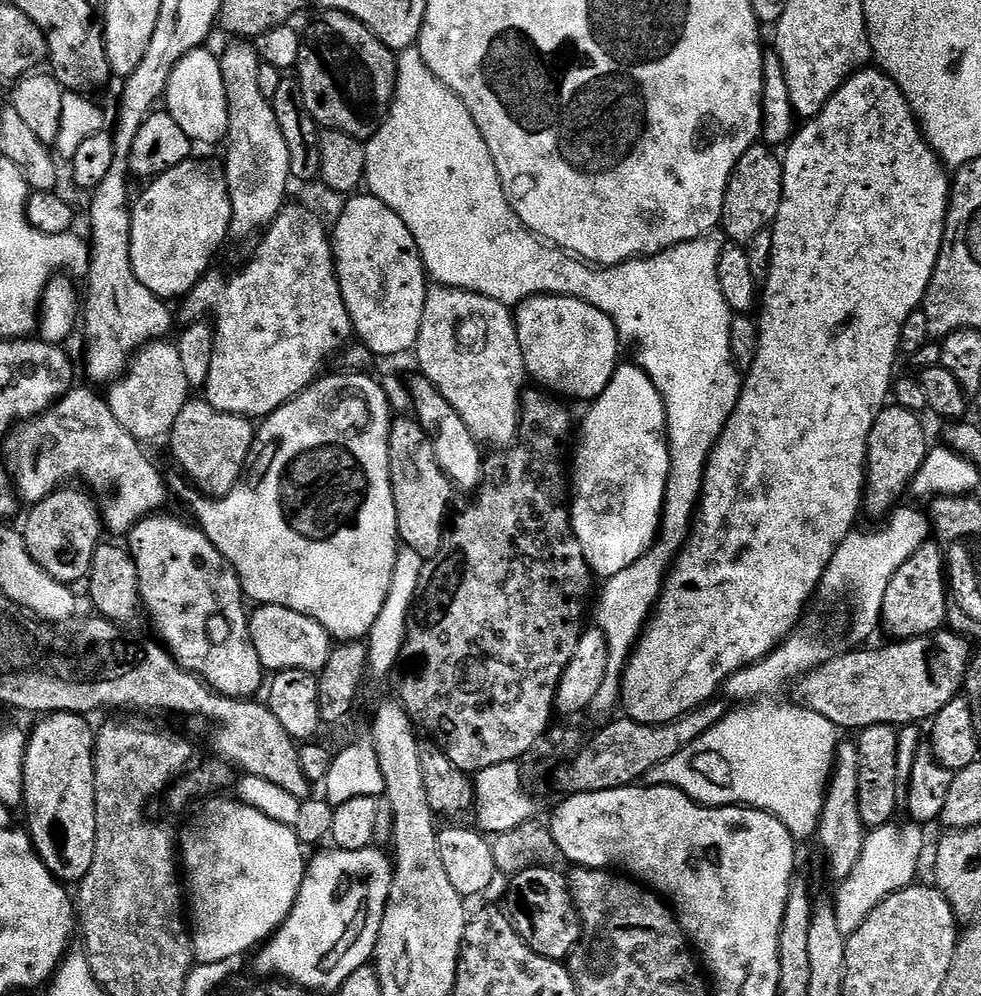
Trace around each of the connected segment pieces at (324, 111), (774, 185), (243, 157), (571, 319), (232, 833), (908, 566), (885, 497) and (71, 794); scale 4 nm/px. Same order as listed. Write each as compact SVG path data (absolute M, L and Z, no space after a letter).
M331 10L319 14L321 16L308 29L303 29L298 62L294 69L302 86L302 98L306 98L306 110L310 110L321 129L345 132L361 142L367 141L379 130L396 97L397 53L385 46L358 18Z
M752 145L732 172L724 195L723 218L720 223L721 229L724 228L728 236L725 234L725 237L731 243L747 245L754 234L765 231L775 220L781 198L784 197L784 167L783 161L769 152L765 145Z
M232 43L236 44L219 53L230 114L226 137L228 157L223 157L222 163L232 207L230 232L233 237L244 240L247 236L255 237L263 233L272 219L283 210L289 199L288 180L291 181L293 175L290 170L290 149L286 146L286 138L282 138L282 126L278 126L270 97L262 94L258 83L258 70L262 63L260 53L251 43Z
M532 296L518 305L514 315L524 370L531 379L541 380L549 393L577 396L585 402L606 390L617 370L616 355L622 352L622 345L614 322L600 308L573 296Z
M220 798L205 803L209 804L178 840L182 868L186 873L186 896L190 901L192 951L202 964L219 962L234 954L248 954L263 945L290 914L300 893L306 867L306 848L296 836L295 827L275 821L237 798L216 799Z
M927 542L914 551L906 562L898 568L894 578L890 579L890 586L886 589L886 596L882 603L882 628L888 631L893 641L909 640L919 636L929 636L933 632L941 631L948 619L948 585L946 583L946 561L944 550L935 542Z
M889 406L875 413L868 430L868 462L863 511L872 516L887 517L901 503L900 495L909 491L913 478L928 457L930 441L915 412Z
M53 712L45 715L44 720L36 729L31 730L27 737L27 748L25 750L25 778L24 778L24 803L23 807L28 808L28 820L26 827L28 835L32 837L32 845L36 847L36 852L44 860L44 864L51 870L52 875L61 882L79 882L90 874L90 866L94 866L94 856L96 854L96 839L98 838L98 818L96 817L96 762L94 759L94 749L96 746L96 732L88 725L89 717L78 712Z

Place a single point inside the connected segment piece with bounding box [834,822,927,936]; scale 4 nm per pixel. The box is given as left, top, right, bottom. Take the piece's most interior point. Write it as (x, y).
(891, 855)

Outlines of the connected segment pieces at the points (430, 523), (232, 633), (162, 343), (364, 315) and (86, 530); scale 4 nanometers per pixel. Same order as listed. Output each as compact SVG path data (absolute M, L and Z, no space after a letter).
M400 414L393 419L388 435L388 453L394 506L403 547L427 558L444 543L444 519L448 516L448 503L454 493L452 479L442 470L442 466L438 466L434 442L428 431L411 415Z
M164 515L143 516L126 536L126 547L138 566L138 586L143 611L146 616L148 612L152 619L159 643L167 648L180 665L195 676L200 676L223 696L230 696L235 700L255 697L256 691L265 687L266 669L250 638L250 612L249 609L244 609L244 587L236 577L236 571L218 550L218 546L214 546L214 542L210 542L210 538L206 538L206 534L195 523L187 524L176 516Z
M162 339L143 345L132 357L127 372L107 389L109 392L106 393L106 401L114 417L141 442L156 440L159 436L167 437L174 422L178 422L178 414L182 414L182 406L186 406L190 399L186 373L182 370L182 354L175 343L168 343L167 339Z
M353 195L341 210L331 237L342 298L359 343L373 357L411 353L422 326L424 299L428 297L424 259L406 222L377 196L360 195Z
M62 486L33 505L22 526L27 552L55 581L69 586L85 581L93 564L94 550L104 533L103 515L93 500L76 486Z

